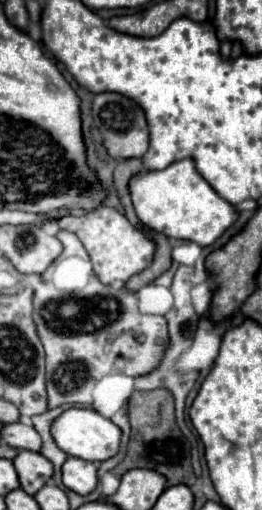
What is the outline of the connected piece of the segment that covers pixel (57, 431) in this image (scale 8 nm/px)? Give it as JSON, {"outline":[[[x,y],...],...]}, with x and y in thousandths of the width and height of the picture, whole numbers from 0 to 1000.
{"outline":[[[267,800],[237,808],[206,827],[198,827],[198,859],[229,882],[244,882],[260,894],[290,894],[336,906],[389,906],[427,898],[450,886],[458,875],[458,839],[427,831],[412,820],[382,816],[351,800]]]}

